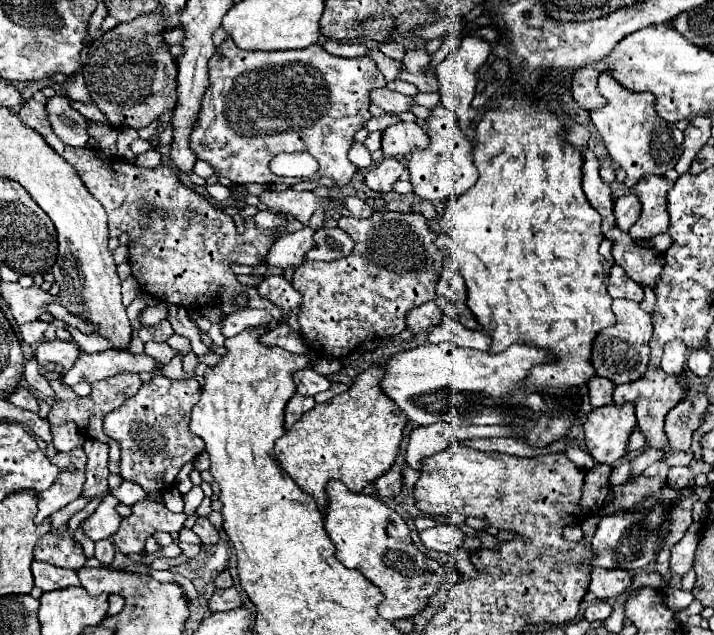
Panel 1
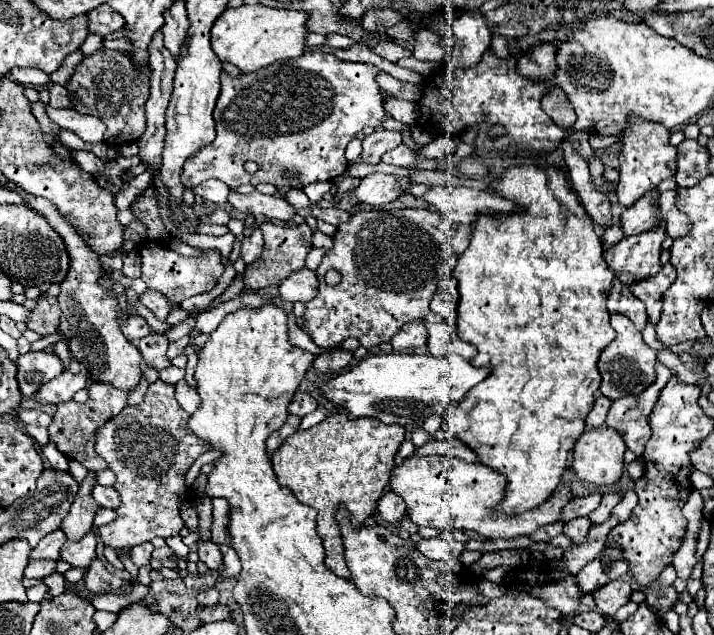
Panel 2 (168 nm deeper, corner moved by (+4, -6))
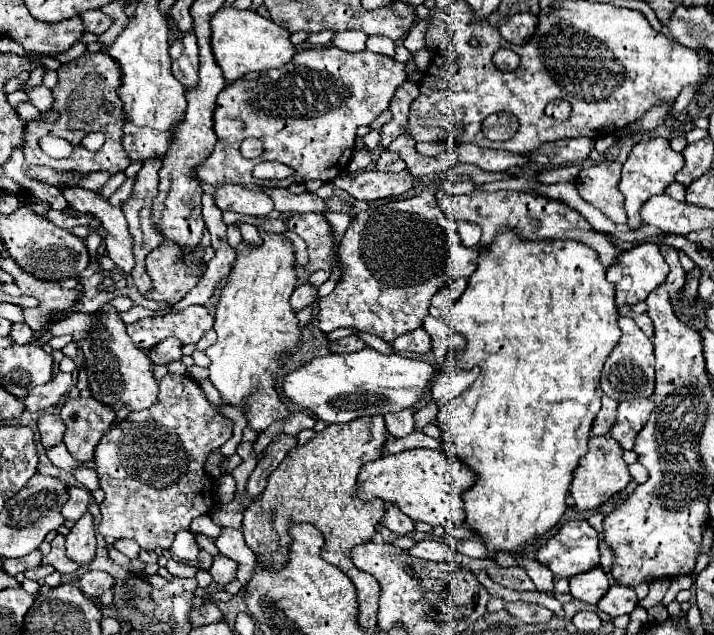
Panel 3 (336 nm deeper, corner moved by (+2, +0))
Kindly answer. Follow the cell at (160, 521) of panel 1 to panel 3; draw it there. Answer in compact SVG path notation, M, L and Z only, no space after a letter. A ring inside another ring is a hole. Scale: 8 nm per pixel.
M168 373L158 383L158 401L152 407L144 411L134 411L124 421L112 425L112 429L100 439L94 453L94 461L98 465L96 473L102 491L106 493L106 499L100 505L102 519L98 529L104 537L130 537L142 549L170 547L174 535L182 529L190 529L190 521L194 517L210 513L210 509L214 507L212 481L204 471L204 459L212 449L224 445L232 437L234 427L232 419L214 411L214 407L192 377Z

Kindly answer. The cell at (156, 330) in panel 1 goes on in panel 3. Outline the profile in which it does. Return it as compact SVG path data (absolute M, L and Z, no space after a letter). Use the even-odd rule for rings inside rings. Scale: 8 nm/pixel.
M164 339L160 341L158 345L154 345L150 351L148 351L148 357L154 365L168 365L172 361L180 361L182 357L182 351L180 351L182 343L178 339Z

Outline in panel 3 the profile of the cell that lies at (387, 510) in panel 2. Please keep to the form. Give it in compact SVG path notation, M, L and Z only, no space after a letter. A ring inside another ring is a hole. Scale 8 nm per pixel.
M388 505L386 507L386 515L384 515L384 525L390 531L396 531L400 535L412 533L414 531L414 521L410 517L406 517L396 505Z

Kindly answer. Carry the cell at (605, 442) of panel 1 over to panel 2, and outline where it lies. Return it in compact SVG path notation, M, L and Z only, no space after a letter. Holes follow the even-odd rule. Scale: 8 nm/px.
M606 425L586 431L574 447L572 469L584 485L614 485L624 471L626 445Z

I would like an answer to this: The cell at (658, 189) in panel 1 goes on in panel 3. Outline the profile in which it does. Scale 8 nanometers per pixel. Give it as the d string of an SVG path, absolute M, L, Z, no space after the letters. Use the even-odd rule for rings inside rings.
M652 241L634 245L628 251L620 251L614 265L606 271L606 279L616 287L616 303L644 301L662 279L668 275L668 265L660 253L660 247Z

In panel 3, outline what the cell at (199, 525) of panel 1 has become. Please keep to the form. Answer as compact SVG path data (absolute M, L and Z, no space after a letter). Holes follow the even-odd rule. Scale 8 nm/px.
M218 553L218 555L214 557L214 561L212 561L210 575L212 575L214 583L216 583L218 587L222 587L222 585L230 583L230 581L236 577L236 569L238 569L238 563L236 563L236 561L232 561L232 559L228 559L226 555Z

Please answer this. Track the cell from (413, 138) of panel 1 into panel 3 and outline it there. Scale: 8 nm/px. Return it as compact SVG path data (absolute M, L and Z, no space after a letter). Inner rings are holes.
M384 149L382 155L380 155L380 159L376 161L376 169L378 171L392 171L392 173L396 173L396 171L406 169L406 163L400 159L400 155Z

